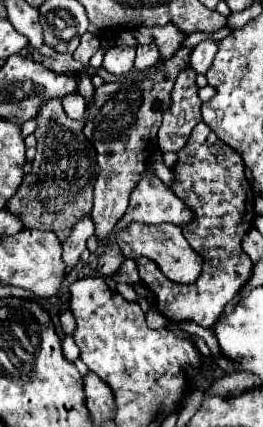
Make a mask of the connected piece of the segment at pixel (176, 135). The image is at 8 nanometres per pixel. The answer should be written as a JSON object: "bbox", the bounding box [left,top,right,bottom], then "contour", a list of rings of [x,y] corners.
{"bbox":[158,70,202,152],"contour":[[[182,70],[174,84],[170,108],[166,110],[158,130],[158,148],[162,152],[178,152],[186,146],[192,128],[202,122],[200,106],[202,100],[198,98],[196,72]]]}

